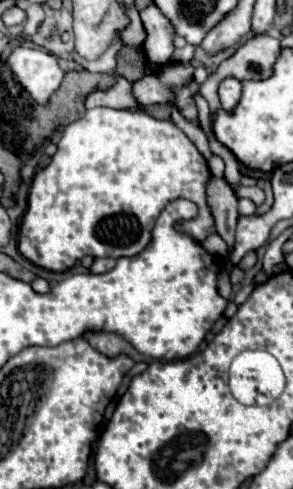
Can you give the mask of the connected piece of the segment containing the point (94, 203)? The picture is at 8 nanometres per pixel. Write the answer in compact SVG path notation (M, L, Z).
M91 108L83 118L63 128L63 136L57 144L57 152L49 166L35 174L29 192L29 208L21 222L19 252L51 272L65 272L73 268L83 256L135 256L151 240L151 230L167 202L187 198L199 206L199 216L178 222L176 229L203 242L209 234L215 234L215 220L207 204L207 182L211 178L207 160L195 148L195 144L179 130L171 120L157 120L145 112L113 110L113 108Z

